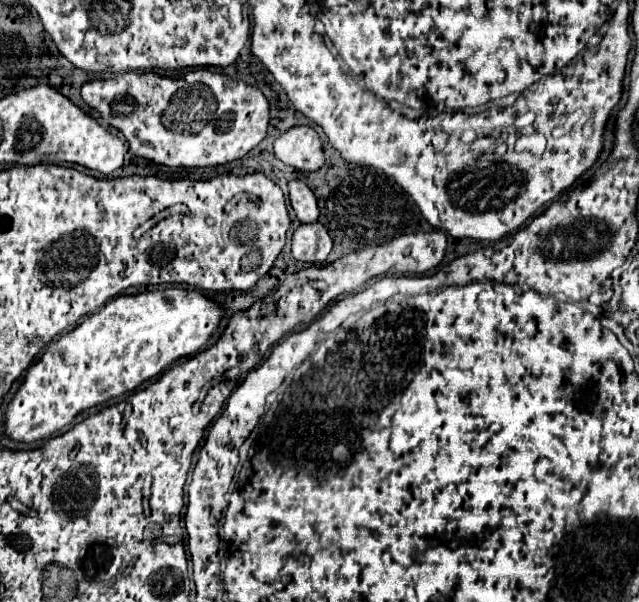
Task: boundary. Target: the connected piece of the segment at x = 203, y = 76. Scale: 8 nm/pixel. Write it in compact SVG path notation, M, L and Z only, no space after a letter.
M209 70L185 72L185 80L173 80L153 72L117 74L105 80L91 80L83 84L81 96L85 104L95 108L109 126L123 132L129 142L129 150L135 156L167 168L213 168L233 160L241 160L267 136L269 126L269 102L259 88L247 86L237 78L215 74Z

